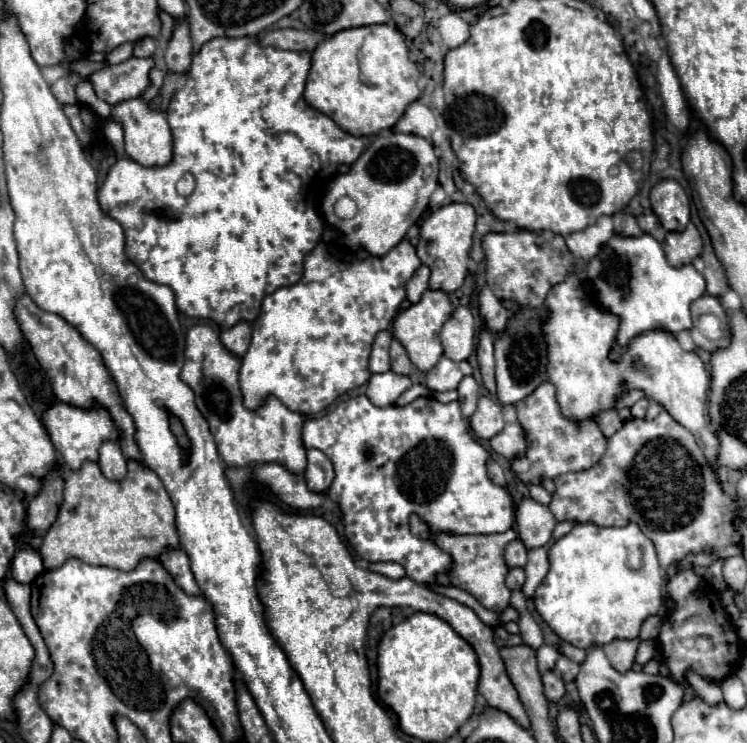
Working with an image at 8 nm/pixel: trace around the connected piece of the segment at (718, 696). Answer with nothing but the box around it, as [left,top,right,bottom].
[688,673,722,705]

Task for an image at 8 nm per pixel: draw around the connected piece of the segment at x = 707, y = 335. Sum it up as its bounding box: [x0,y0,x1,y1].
[690,295,730,351]

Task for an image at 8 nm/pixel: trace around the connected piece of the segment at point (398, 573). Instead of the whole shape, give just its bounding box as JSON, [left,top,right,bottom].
[368,563,404,579]

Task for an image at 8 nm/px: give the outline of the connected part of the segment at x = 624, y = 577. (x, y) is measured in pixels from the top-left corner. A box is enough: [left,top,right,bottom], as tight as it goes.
[534,523,664,649]

